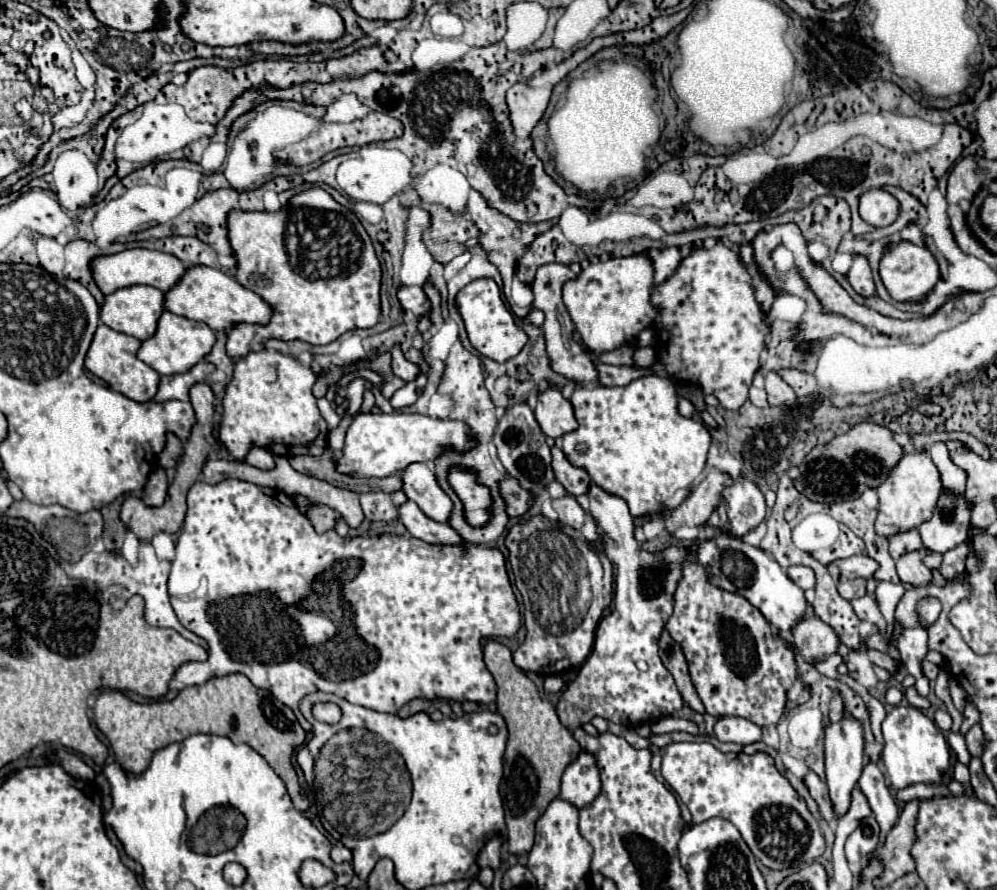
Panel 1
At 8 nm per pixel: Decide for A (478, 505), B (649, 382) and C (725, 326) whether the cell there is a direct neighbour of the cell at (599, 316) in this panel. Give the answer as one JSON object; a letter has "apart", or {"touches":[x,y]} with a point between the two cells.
{"A":"apart","B":"apart","C":{"touches":[654,305]}}

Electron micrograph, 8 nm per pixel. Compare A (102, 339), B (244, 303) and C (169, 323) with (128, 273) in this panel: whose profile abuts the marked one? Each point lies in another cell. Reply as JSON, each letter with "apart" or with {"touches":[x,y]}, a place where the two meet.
{"A":"apart","B":{"touches":[176,280]},"C":"apart"}

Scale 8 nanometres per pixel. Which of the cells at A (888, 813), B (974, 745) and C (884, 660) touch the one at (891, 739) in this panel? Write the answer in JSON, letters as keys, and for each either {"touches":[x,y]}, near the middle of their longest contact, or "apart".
{"A":{"touches":[885,776]},"B":"apart","C":"apart"}

